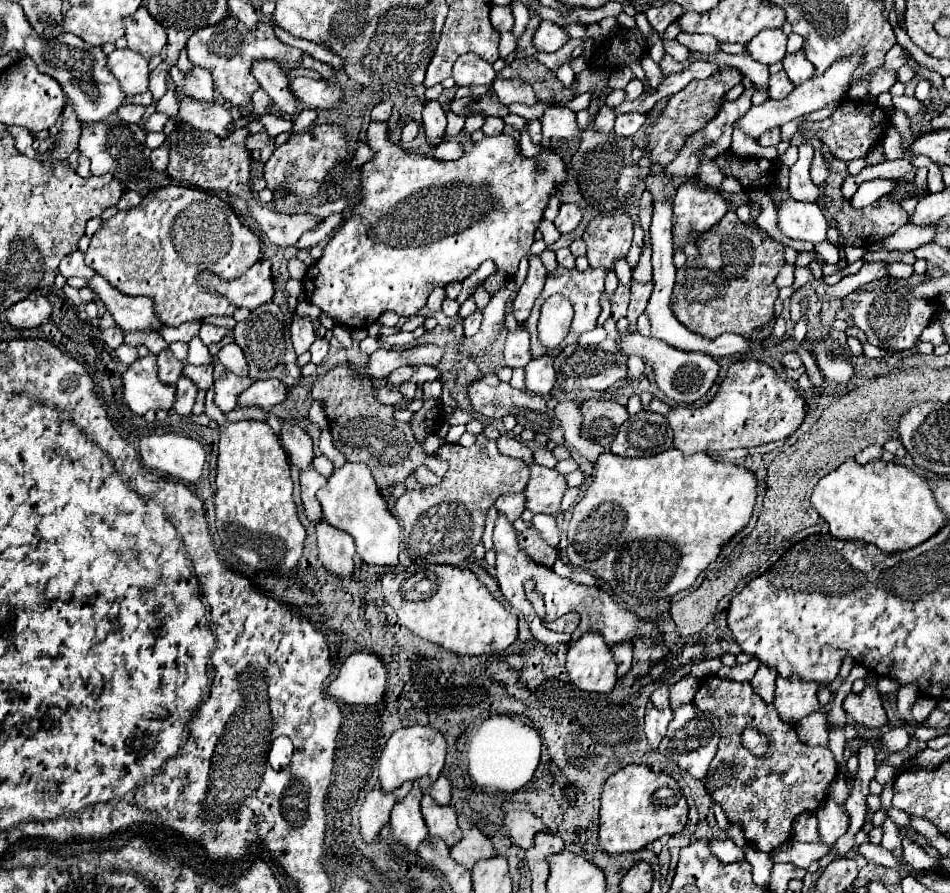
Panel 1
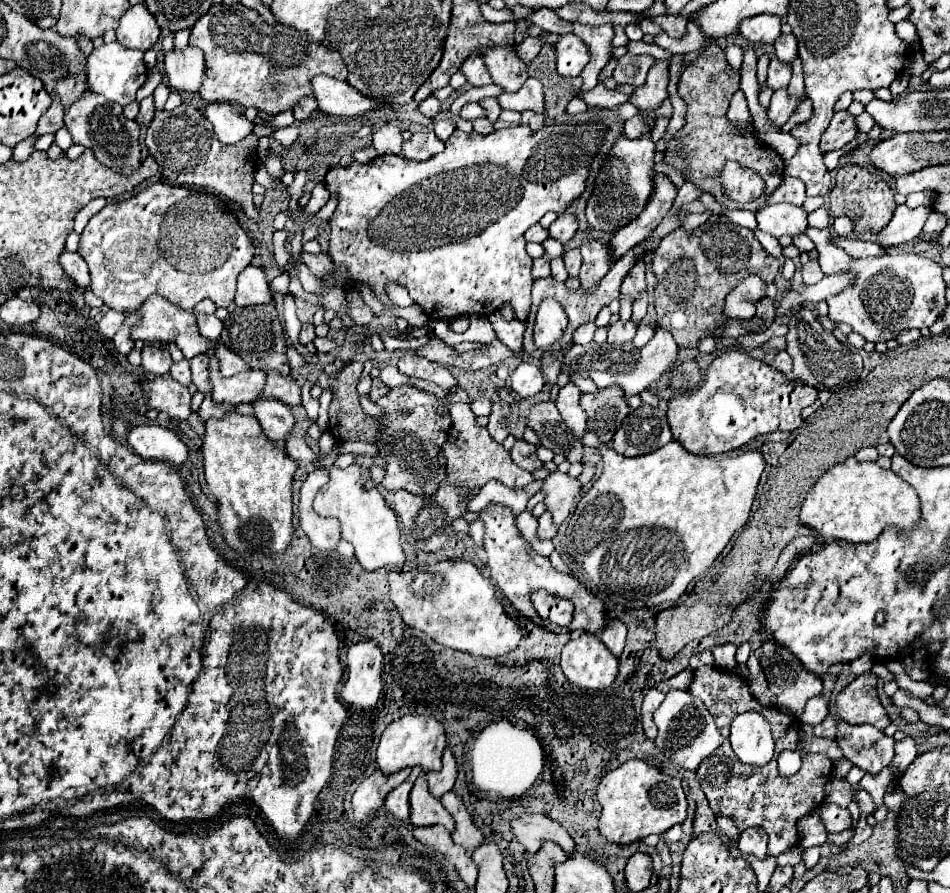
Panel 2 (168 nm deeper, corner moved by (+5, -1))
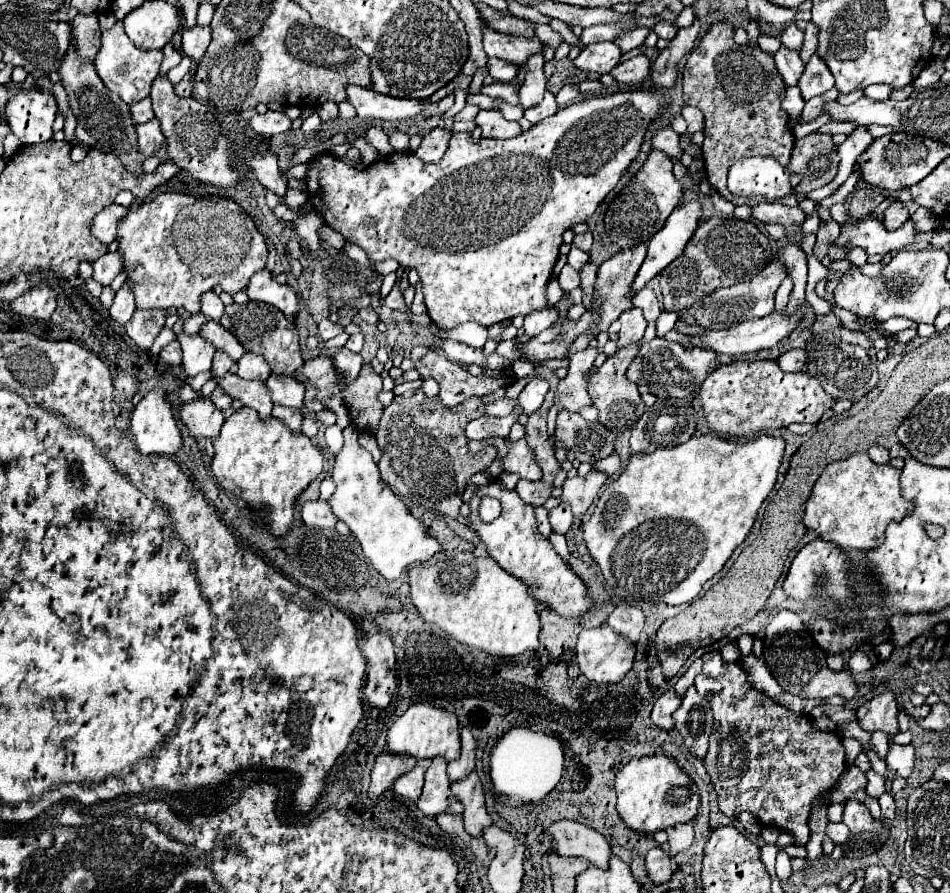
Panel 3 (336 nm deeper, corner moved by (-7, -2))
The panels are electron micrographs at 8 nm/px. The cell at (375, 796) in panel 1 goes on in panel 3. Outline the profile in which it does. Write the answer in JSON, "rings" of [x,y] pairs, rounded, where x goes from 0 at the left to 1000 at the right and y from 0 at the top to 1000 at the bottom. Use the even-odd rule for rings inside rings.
{"rings":[[[400,842],[396,847],[394,860],[392,860],[392,876],[389,876],[389,885],[387,891],[394,896],[398,891],[402,891],[413,876],[421,869],[427,867],[429,862],[434,862],[434,858],[438,856],[438,849],[434,849],[432,844],[413,844],[413,842]]]}

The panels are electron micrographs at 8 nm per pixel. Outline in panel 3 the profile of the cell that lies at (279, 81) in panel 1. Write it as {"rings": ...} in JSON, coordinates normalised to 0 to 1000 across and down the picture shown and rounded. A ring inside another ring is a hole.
{"rings":[[[341,114],[333,121],[333,125],[337,128],[339,137],[345,137],[345,134],[352,134],[356,132],[356,116],[354,114]]]}

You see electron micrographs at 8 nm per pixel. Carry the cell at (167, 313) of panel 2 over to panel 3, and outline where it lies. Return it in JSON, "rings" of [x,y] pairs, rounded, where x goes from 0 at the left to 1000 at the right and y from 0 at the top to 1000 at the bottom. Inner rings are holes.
{"rings":[[[221,358],[219,363],[213,365],[211,374],[215,374],[215,378],[219,378],[219,383],[223,383],[227,387],[227,392],[236,392],[242,396],[242,401],[248,405],[253,399],[259,396],[259,390],[238,370],[234,367],[229,361]]]}

